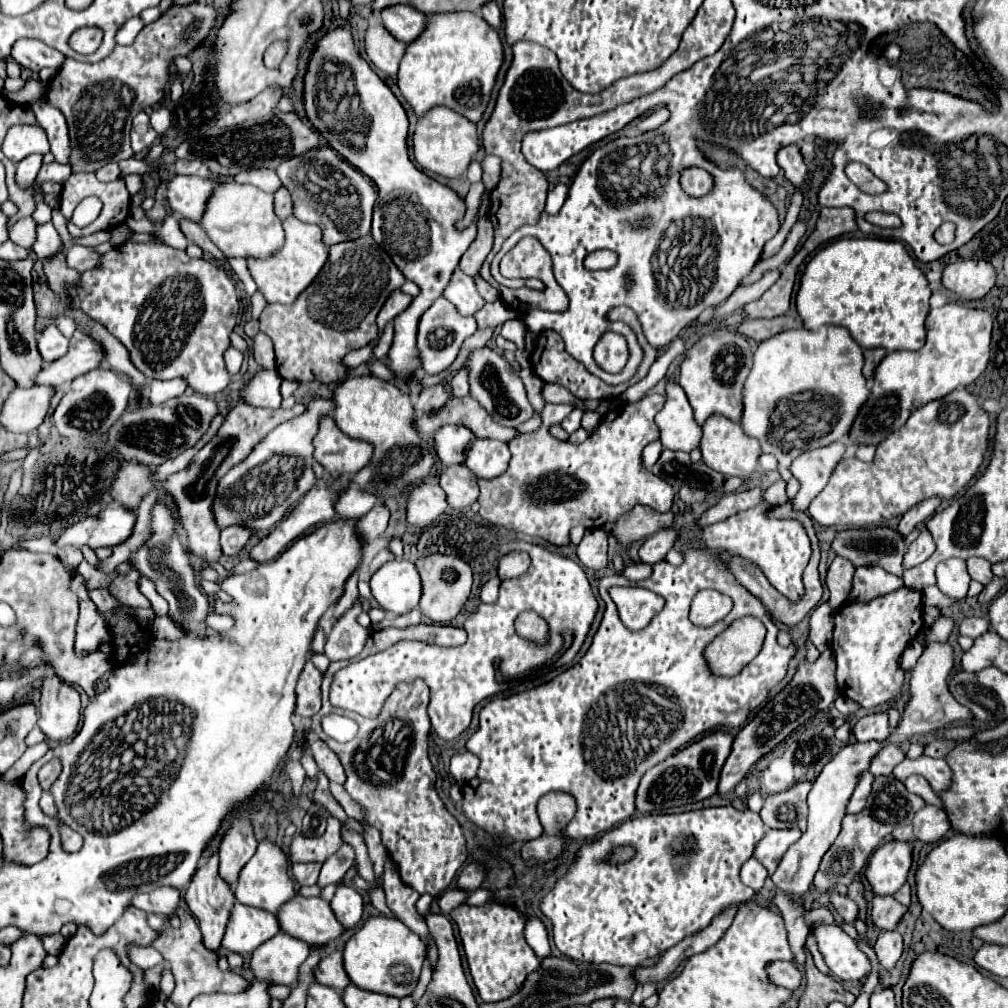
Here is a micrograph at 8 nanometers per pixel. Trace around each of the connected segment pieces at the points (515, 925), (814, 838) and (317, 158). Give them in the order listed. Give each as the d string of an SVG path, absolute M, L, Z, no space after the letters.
M500 903L459 906L451 912L451 918L459 926L469 972L483 1002L501 1002L511 998L519 992L519 988L523 988L527 976L539 970L541 962L523 936L527 918L513 906L503 906Z
M855 742L849 744L845 748L841 748L821 770L821 774L815 778L813 788L807 796L807 804L809 804L809 818L807 818L807 830L805 834L789 846L789 850L785 852L785 856L781 858L775 874L771 876L773 884L783 890L785 894L793 894L793 896L801 896L805 894L811 884L813 884L813 876L819 870L819 862L823 858L823 854L829 850L831 842L837 838L839 830L841 830L841 820L845 816L845 806L847 800L853 794L853 788L857 784L857 778L863 770L869 768L869 760L883 748L885 744L879 742Z
M321 144L317 150L285 160L275 168L275 172L293 198L293 216L301 222L317 224L327 246L369 234L373 206L379 196L377 188L331 146Z

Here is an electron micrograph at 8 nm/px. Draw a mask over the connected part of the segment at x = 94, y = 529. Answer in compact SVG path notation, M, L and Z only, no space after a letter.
M109 506L97 516L85 518L69 526L57 540L55 546L89 546L91 550L101 546L117 546L129 538L135 524L135 514L123 510L123 506Z

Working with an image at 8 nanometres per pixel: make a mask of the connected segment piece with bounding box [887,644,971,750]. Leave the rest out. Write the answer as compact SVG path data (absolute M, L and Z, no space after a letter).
M931 644L925 648L917 666L911 672L911 680L909 680L911 698L905 706L903 718L887 742L897 742L905 750L909 740L917 734L925 734L925 732L931 732L937 728L945 728L949 724L971 720L971 712L965 706L957 704L947 688L951 668L953 668L953 648L949 644Z

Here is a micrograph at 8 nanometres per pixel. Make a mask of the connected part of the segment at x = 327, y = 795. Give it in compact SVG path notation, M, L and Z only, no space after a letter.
M319 772L319 778L317 778L317 788L315 788L315 792L313 792L313 802L317 804L321 804L321 806L325 806L335 818L339 818L343 824L345 824L345 820L347 820L347 814L343 812L343 808L335 802L335 798L331 796L331 792L329 792L329 780Z

